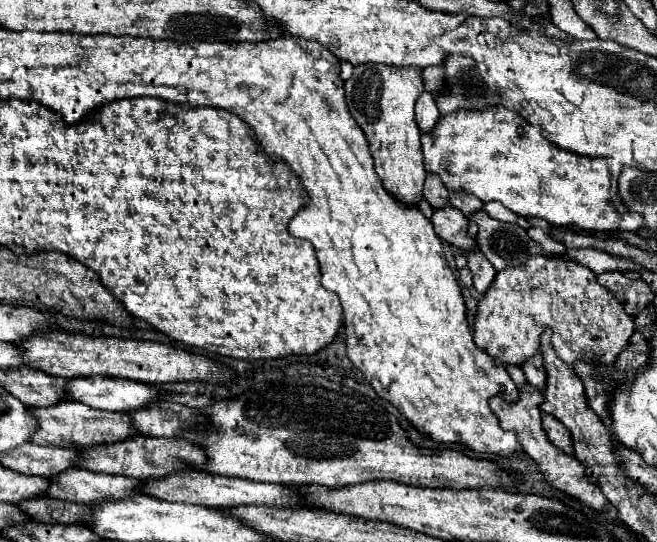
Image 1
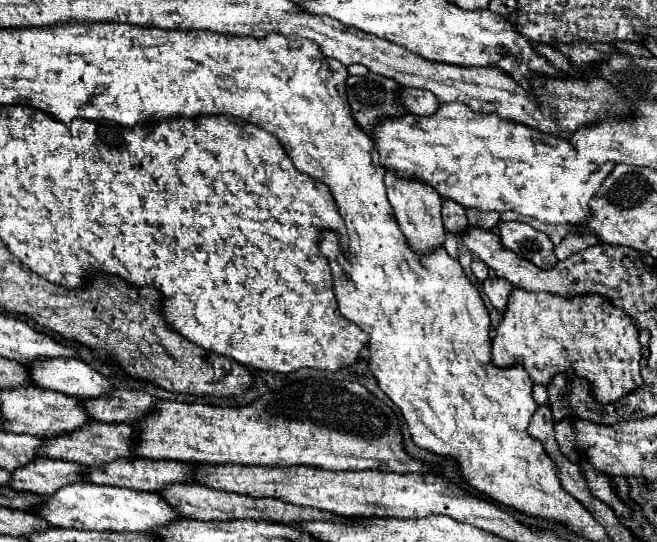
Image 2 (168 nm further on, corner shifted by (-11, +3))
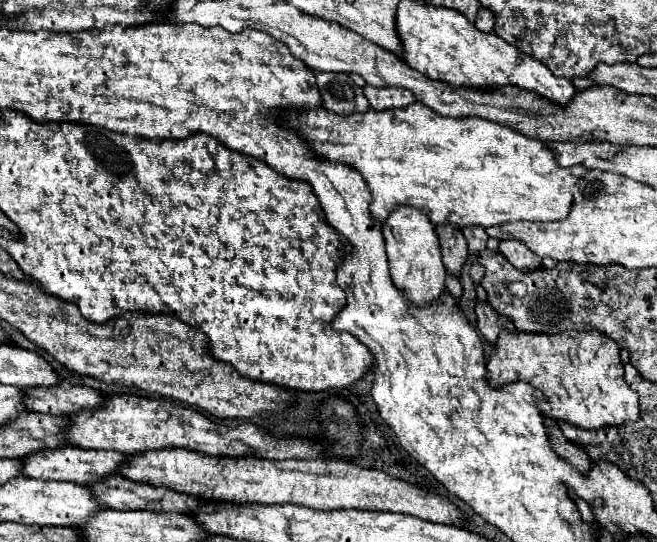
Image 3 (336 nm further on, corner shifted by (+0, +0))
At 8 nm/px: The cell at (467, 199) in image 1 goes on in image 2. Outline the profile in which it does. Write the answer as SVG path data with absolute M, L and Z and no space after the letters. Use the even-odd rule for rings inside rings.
M467 211L467 219L469 219L469 225L471 227L477 227L477 229L493 229L497 227L497 223L501 221L499 213L485 213L485 211Z

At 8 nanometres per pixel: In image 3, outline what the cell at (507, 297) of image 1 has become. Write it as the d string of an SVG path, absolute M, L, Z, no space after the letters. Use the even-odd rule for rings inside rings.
M502 330L486 370L494 388L516 380L532 384L544 394L540 410L554 420L566 420L586 430L638 420L638 394L624 380L620 346L598 330L572 332L572 336Z

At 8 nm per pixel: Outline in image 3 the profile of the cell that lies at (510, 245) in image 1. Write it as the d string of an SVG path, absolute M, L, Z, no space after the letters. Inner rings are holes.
M504 240L500 242L500 252L518 268L524 272L532 272L538 270L542 266L542 258L532 254L528 250L528 246L524 246L524 242L520 240Z

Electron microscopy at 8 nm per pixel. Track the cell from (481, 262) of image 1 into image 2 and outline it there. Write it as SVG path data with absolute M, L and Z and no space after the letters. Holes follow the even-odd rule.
M485 279L485 281L481 283L481 287L483 287L483 293L489 297L491 305L493 305L499 313L503 313L505 307L507 307L509 297L511 297L511 293L513 293L513 287L511 287L505 279Z

